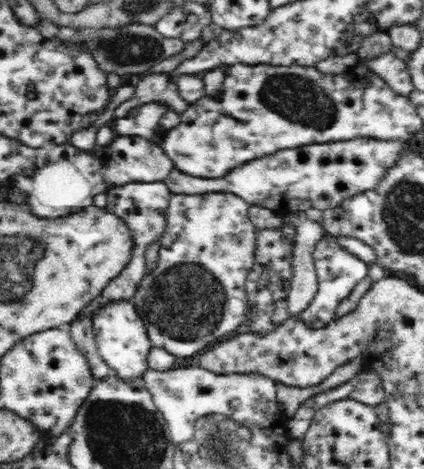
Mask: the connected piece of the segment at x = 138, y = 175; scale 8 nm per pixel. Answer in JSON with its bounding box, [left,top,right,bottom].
[99,135,175,188]

